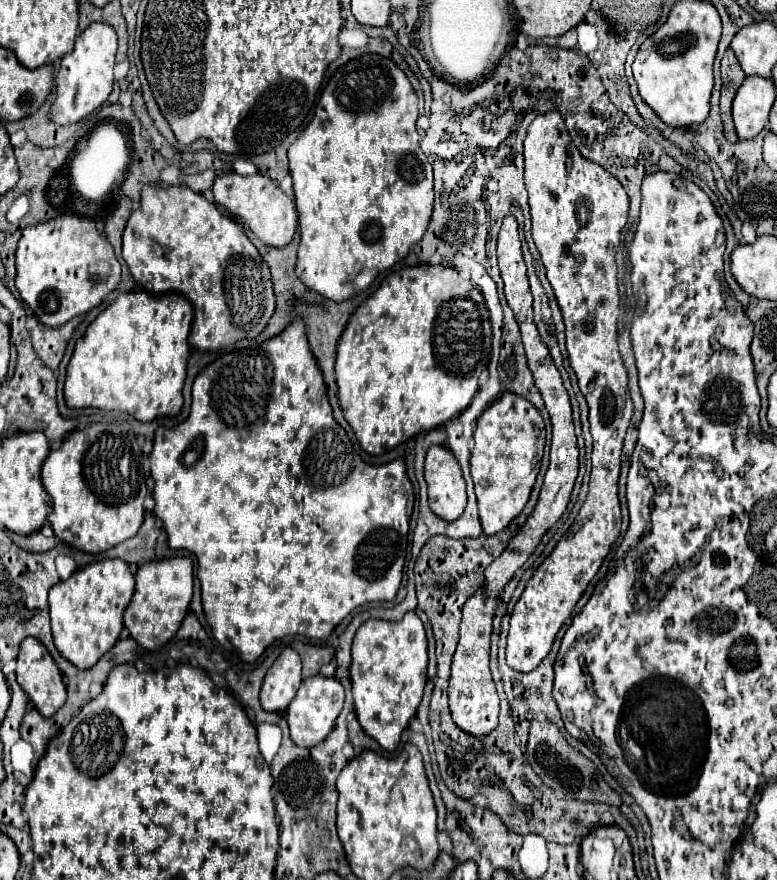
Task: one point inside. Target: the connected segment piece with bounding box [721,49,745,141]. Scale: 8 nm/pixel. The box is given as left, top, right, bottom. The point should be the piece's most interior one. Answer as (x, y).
(731, 73)

